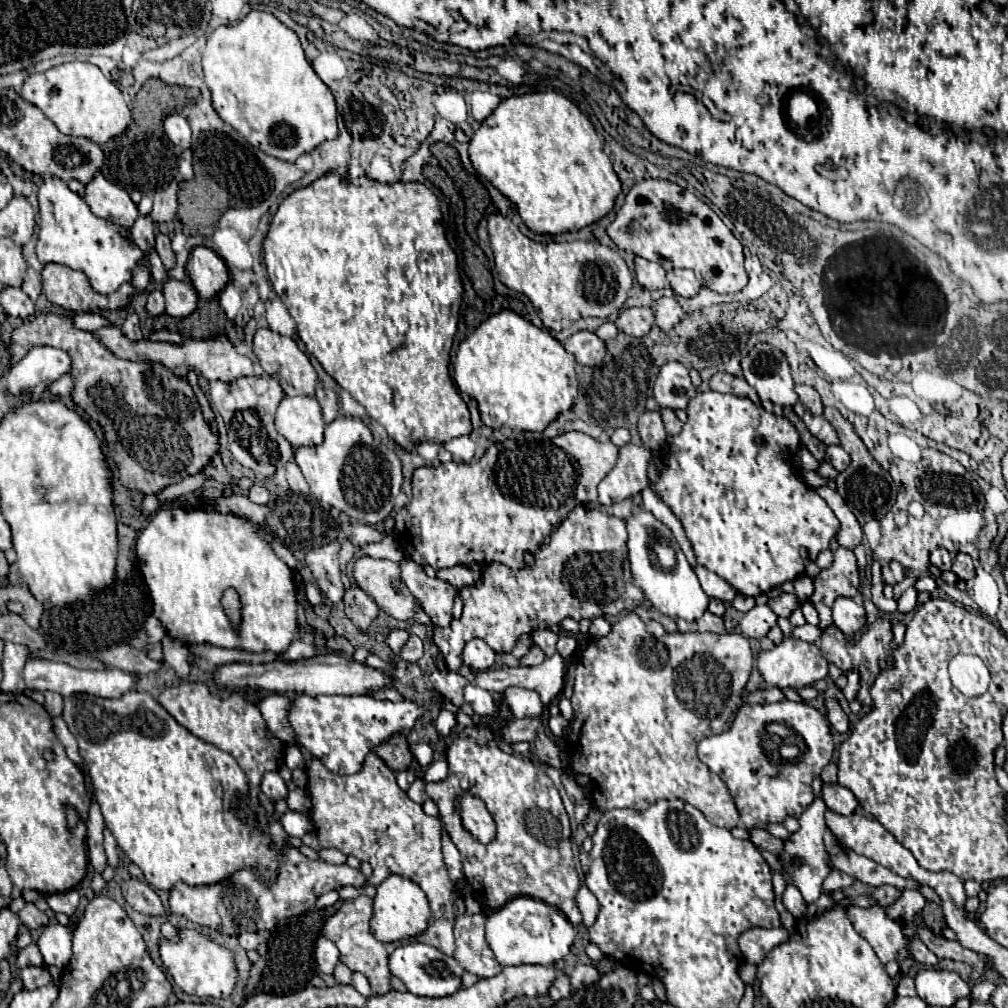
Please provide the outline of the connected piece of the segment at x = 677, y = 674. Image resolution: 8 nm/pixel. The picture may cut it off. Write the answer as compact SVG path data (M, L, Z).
M628 612L624 614L622 620L618 620L616 624L612 624L610 634L594 640L586 652L582 654L582 660L576 668L576 682L574 682L574 694L570 698L572 708L574 708L574 718L570 720L570 730L568 730L568 742L572 744L574 756L570 758L574 774L576 774L576 782L582 786L586 798L602 812L612 810L612 808L634 808L634 810L646 810L648 806L652 806L658 800L686 800L688 804L696 806L712 824L722 826L722 828L734 828L740 824L740 816L738 816L738 808L726 788L726 784L720 780L718 774L712 774L710 768L706 764L702 764L698 760L696 754L696 746L702 738L706 738L708 734L718 734L730 728L738 708L742 706L742 692L744 686L750 678L752 672L752 650L748 640L742 634L698 634L698 632L688 632L688 634L664 634L662 638L654 638L648 630L646 624L638 618L638 614Z

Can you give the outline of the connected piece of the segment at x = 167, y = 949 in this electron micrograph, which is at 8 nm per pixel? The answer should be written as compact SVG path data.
M182 930L178 934L178 942L166 940L160 946L160 956L174 984L178 984L186 994L194 994L198 998L228 998L238 980L238 970L232 960L232 952L196 930Z

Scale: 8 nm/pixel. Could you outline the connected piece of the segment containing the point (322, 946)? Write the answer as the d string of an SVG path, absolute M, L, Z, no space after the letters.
M320 936L316 942L316 962L322 974L332 974L334 966L338 964L338 948L332 940L328 940L326 936Z

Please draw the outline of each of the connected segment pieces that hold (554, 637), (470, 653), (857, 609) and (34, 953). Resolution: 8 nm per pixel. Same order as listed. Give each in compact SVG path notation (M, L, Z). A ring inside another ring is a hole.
M536 630L532 634L532 640L536 646L542 648L542 652L546 656L552 656L556 654L556 642L558 642L558 634L554 634L552 630Z
M480 638L466 642L464 648L464 664L472 672L484 672L494 666L494 650Z
M838 598L832 606L832 624L844 636L854 636L866 624L864 606L854 598Z
M32 942L30 946L22 948L22 950L18 952L16 964L18 964L18 968L26 968L26 966L40 966L40 964L42 964L42 954L38 952L38 944L36 944L36 942Z

